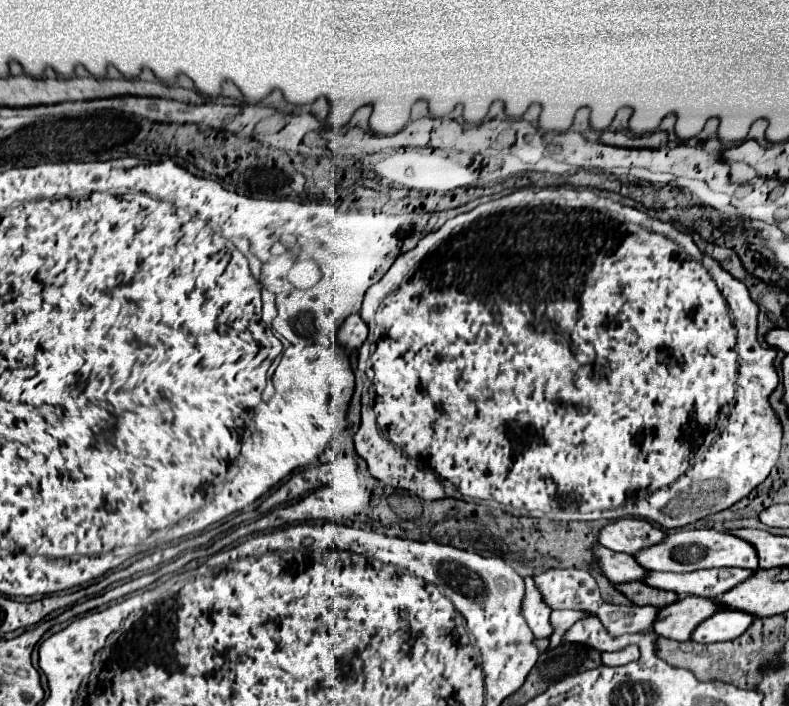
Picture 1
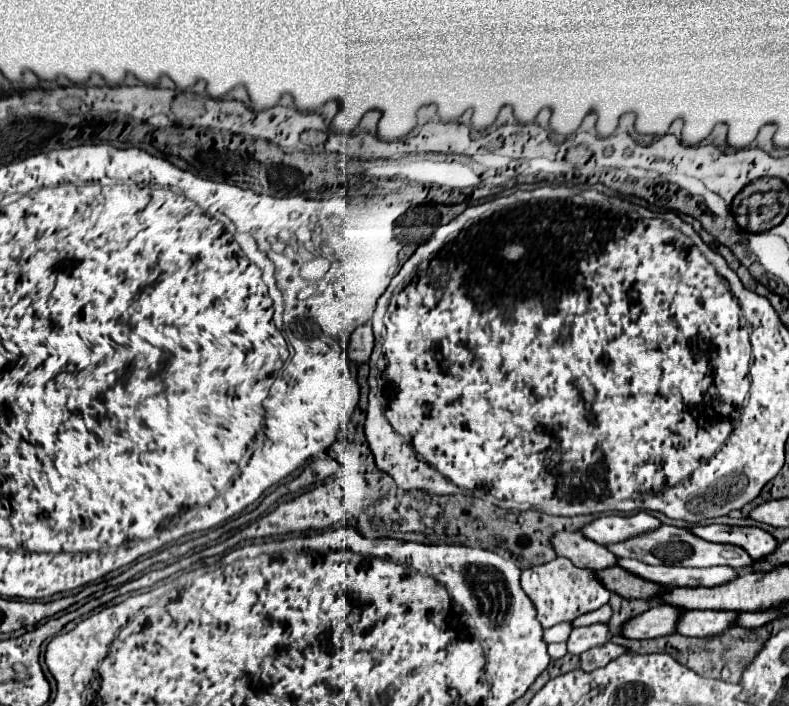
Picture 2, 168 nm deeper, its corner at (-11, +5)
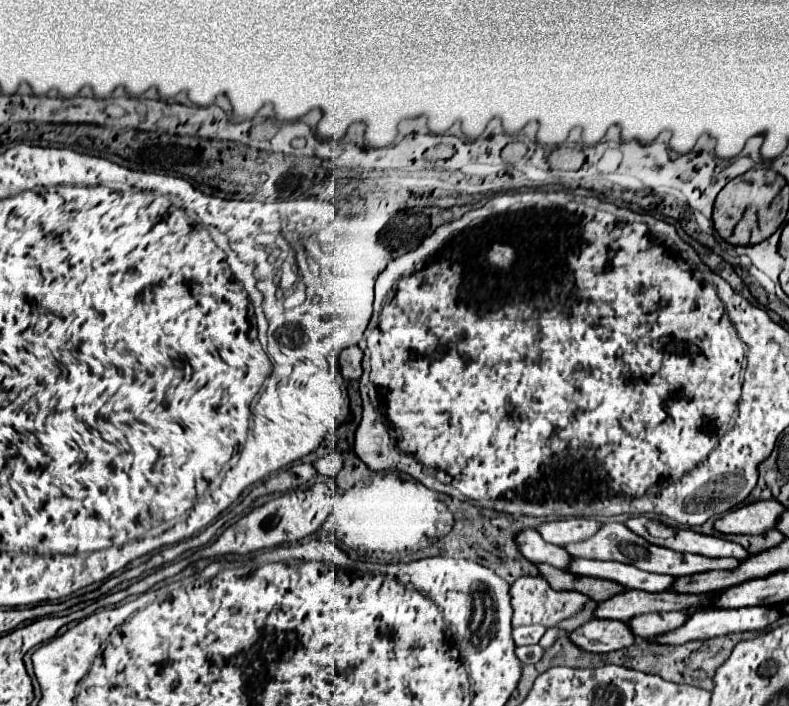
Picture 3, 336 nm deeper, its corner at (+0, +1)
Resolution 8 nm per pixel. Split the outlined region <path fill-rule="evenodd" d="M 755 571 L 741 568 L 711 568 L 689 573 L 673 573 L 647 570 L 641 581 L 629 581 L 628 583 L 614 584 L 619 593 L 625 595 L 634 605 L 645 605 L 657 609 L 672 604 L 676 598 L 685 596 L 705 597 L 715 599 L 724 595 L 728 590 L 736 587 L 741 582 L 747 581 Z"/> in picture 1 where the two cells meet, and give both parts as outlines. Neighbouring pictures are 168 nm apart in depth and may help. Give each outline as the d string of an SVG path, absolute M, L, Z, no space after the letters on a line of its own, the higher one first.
M711 568L689 573L647 570L642 582L649 587L685 596L715 599L741 582L747 581L755 571L741 568Z
M642 580L614 584L614 588L616 588L619 593L622 593L622 595L625 595L634 605L651 606L657 609L672 604L677 598L676 593L649 587L649 585L645 585Z

